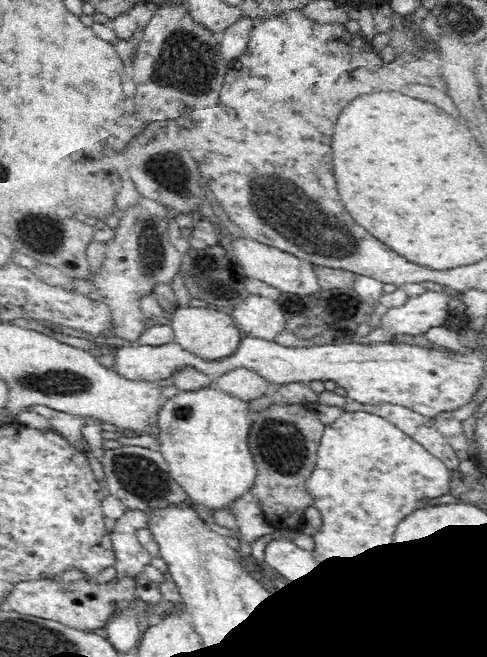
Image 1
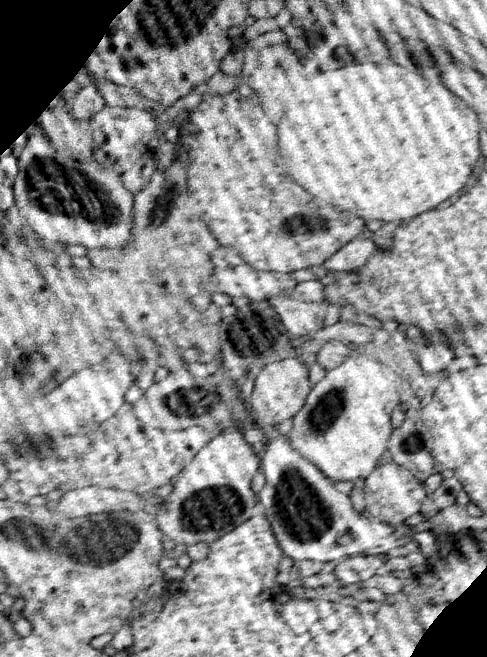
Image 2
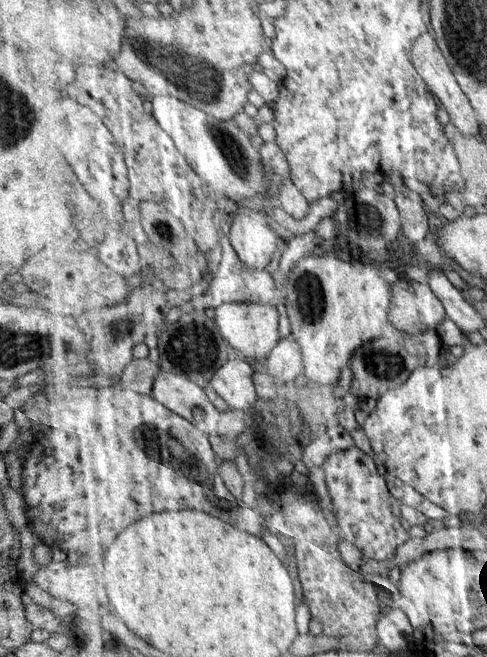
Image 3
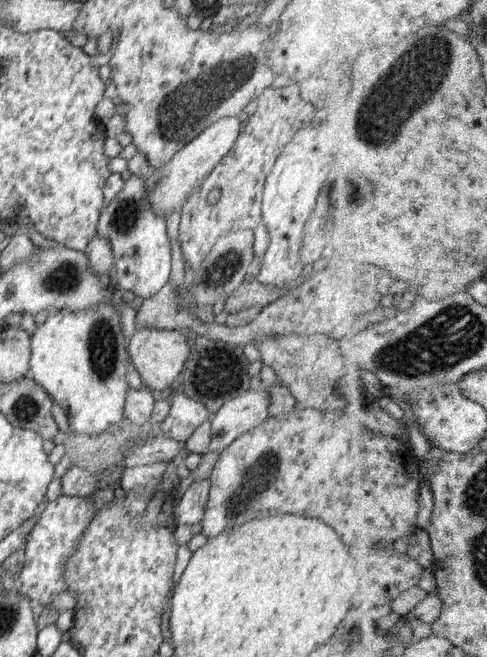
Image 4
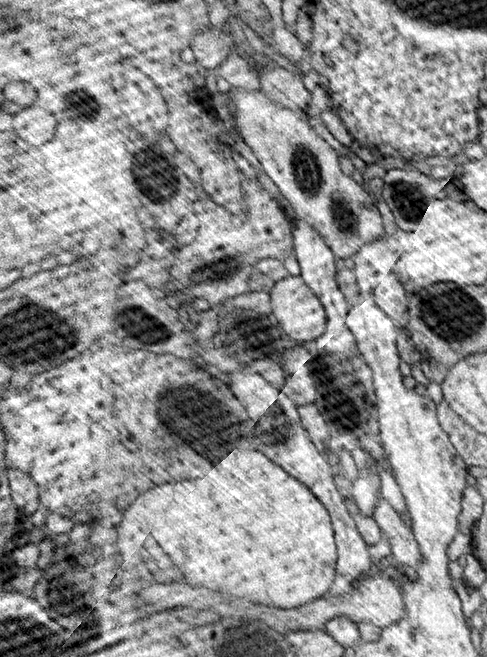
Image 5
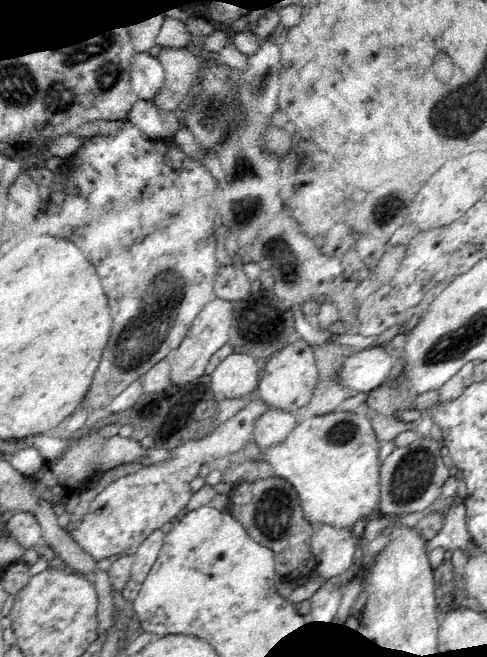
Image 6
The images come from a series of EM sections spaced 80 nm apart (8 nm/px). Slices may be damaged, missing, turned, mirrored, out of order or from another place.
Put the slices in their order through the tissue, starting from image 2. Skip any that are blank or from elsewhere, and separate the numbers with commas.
2, 4, 3, 6, 1, 5

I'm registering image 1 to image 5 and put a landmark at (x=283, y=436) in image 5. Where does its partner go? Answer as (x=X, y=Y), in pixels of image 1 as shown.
(x=347, y=248)

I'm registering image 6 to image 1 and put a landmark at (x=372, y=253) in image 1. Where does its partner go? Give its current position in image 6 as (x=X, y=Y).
(x=103, y=381)

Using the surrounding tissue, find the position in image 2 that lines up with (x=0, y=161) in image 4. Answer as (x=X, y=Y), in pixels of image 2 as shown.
(x=263, y=635)

